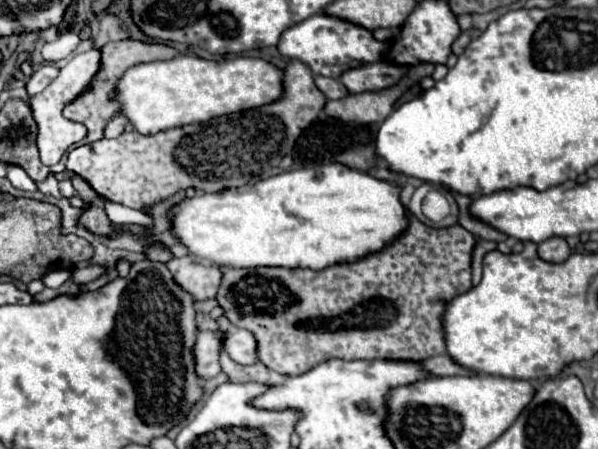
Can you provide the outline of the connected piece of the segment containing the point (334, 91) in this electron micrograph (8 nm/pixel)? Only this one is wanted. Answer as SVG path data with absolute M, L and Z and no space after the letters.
M315 76L313 78L315 80L315 86L325 94L325 98L343 98L343 96L347 96L349 92L345 90L345 86L339 82L339 80L335 80L335 78L325 78L325 76Z

